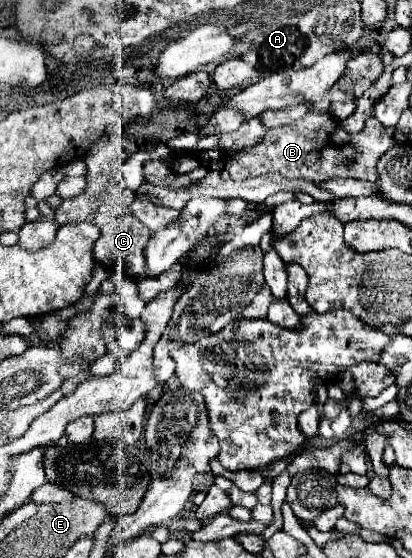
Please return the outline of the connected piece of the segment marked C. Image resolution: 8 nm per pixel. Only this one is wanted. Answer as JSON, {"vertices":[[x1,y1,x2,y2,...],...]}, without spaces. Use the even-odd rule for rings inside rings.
{"vertices":[[90,174,88,176,88,186,86,190,78,196,78,198,68,198,68,200,62,200,62,204,56,208,54,212,54,220,62,226,62,224,70,224,70,210,76,210,74,218,76,222,92,222,100,228,100,238,96,240,94,244,94,260,100,262,104,266,104,270,108,274,124,274,126,278,130,280,138,280,138,278,144,278,148,274,148,268,146,268,146,256,144,256,144,248,146,248,146,242,150,240,150,228,144,226,130,210,130,204,136,200,136,192,134,190,128,190,128,188,110,188,106,190,108,182,102,174]]}

